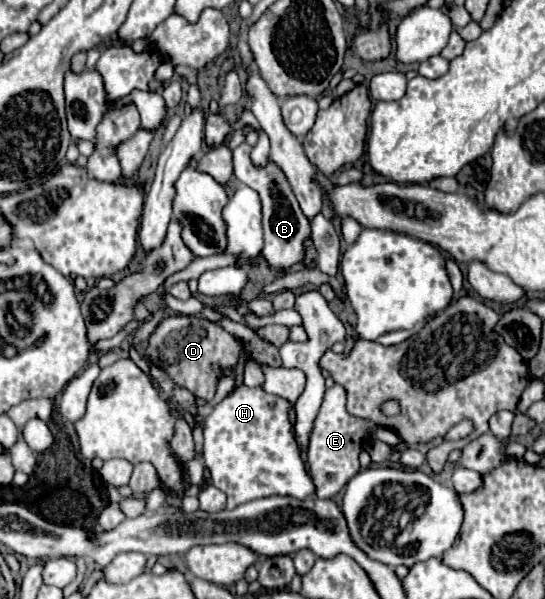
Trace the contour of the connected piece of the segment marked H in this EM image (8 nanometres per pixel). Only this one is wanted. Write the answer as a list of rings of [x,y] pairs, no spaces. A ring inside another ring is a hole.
[[[238,386],[206,418],[204,466],[210,470],[214,486],[228,496],[228,510],[272,494],[298,500],[316,496],[314,480],[290,432],[288,410],[288,400],[266,394],[260,386]]]

